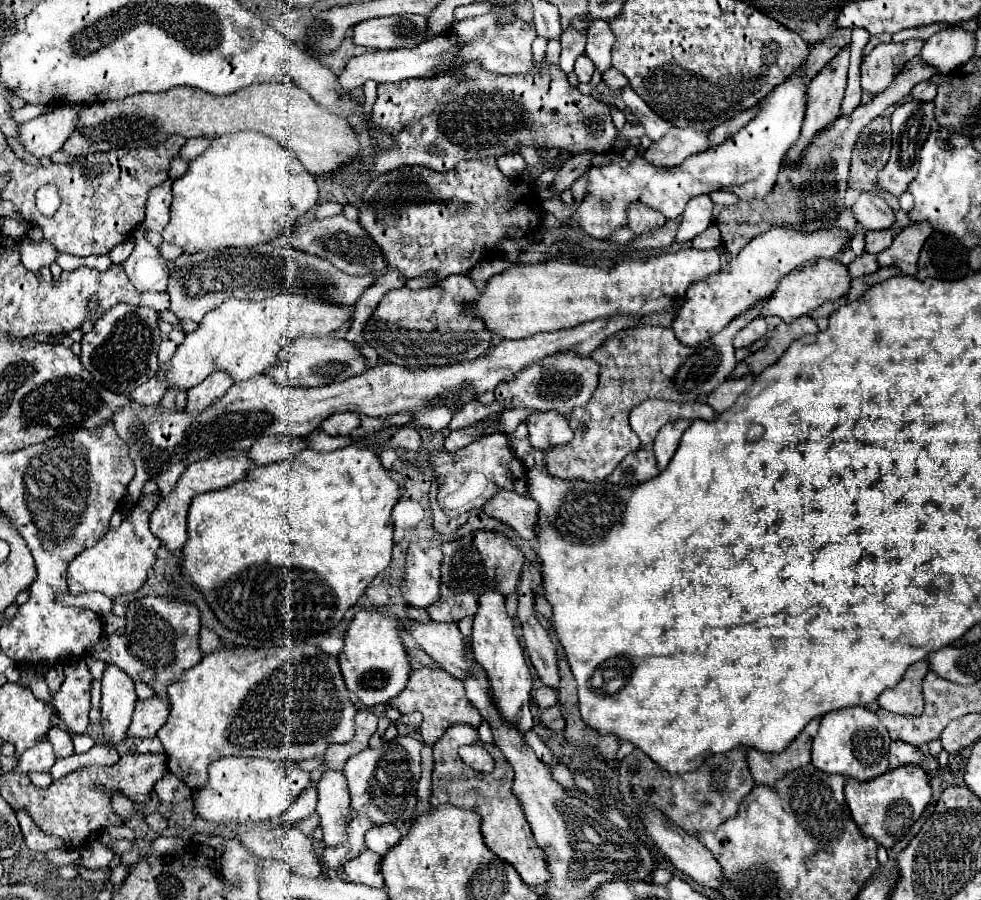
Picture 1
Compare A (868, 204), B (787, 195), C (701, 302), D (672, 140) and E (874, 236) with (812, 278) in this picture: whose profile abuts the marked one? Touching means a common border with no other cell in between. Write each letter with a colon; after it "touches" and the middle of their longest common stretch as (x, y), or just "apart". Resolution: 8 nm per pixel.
A: apart
B: apart
C: touches (798, 270)
D: apart
E: apart

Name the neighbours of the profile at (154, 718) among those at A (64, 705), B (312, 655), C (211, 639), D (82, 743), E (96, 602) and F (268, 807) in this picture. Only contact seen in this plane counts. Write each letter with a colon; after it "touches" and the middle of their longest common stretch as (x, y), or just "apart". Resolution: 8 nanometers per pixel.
A: apart
B: touches (167, 716)
C: apart
D: apart
E: apart
F: apart

